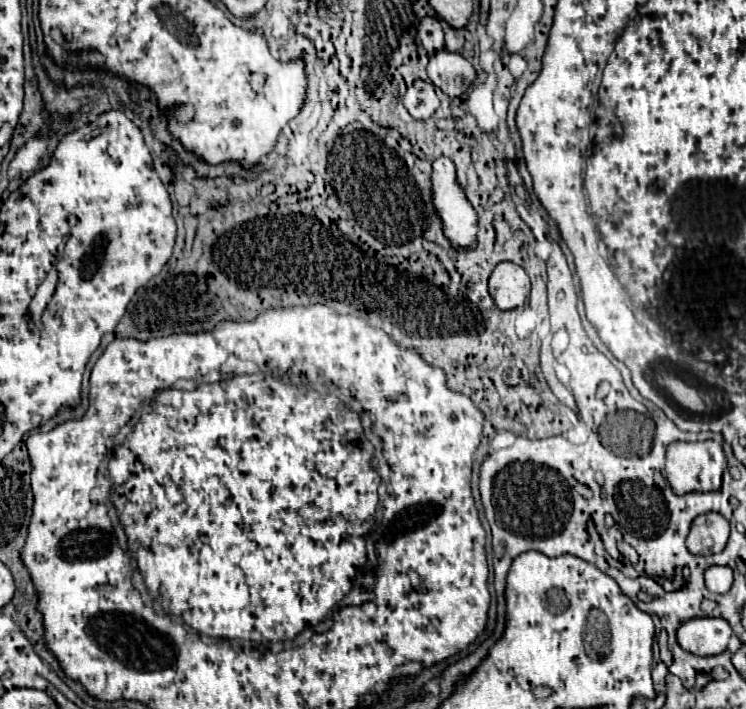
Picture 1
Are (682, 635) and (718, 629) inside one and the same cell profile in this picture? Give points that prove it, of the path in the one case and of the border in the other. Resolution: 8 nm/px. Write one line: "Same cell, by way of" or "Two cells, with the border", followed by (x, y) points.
Same cell, by way of (702, 623)

